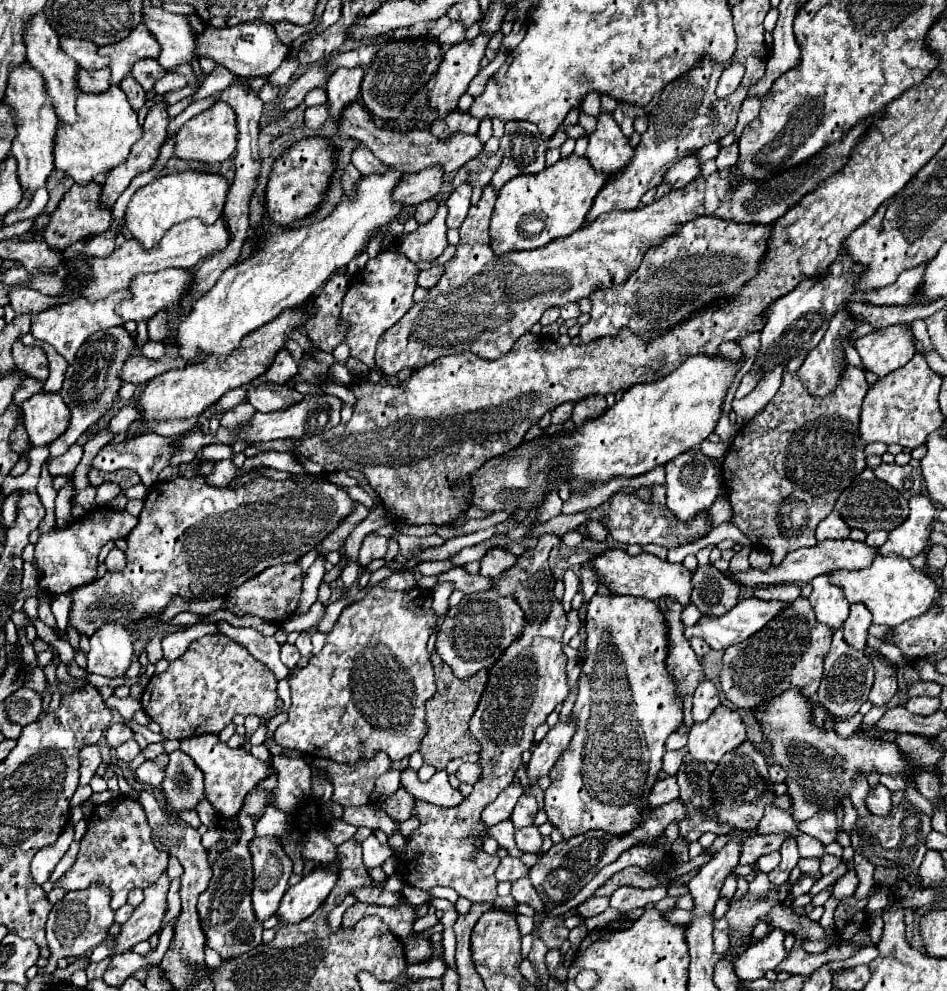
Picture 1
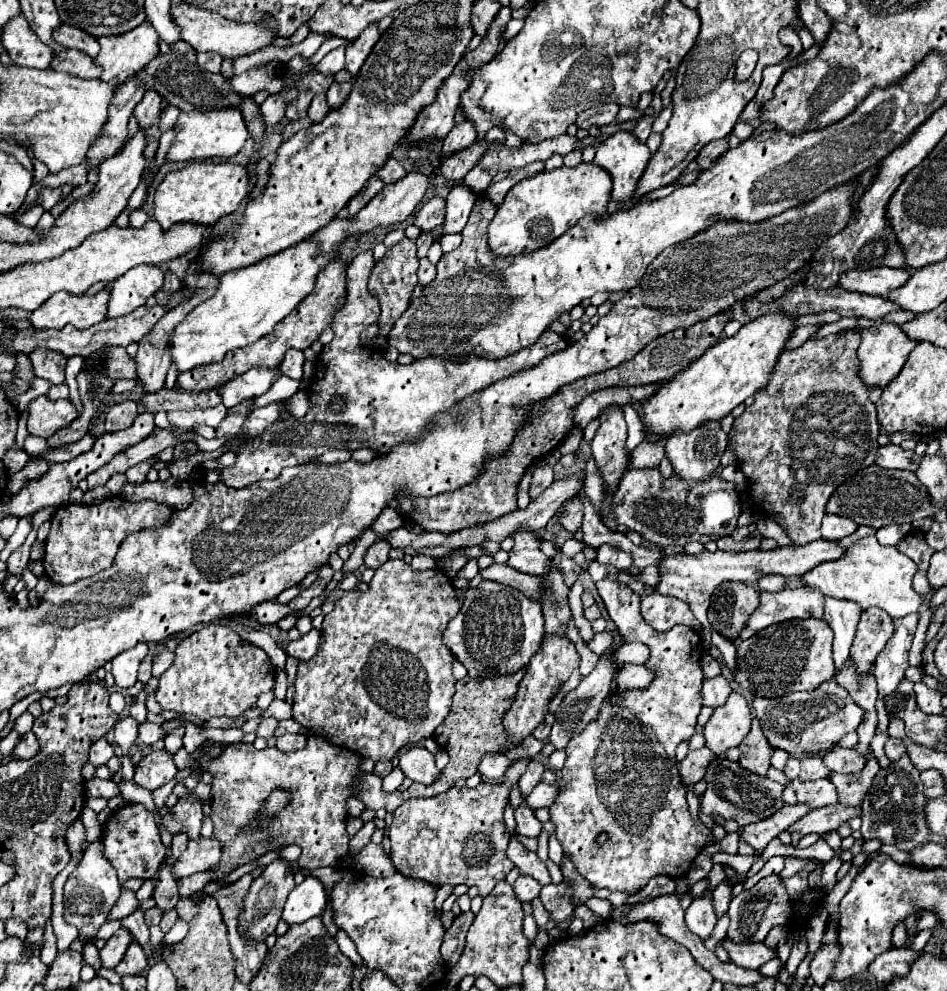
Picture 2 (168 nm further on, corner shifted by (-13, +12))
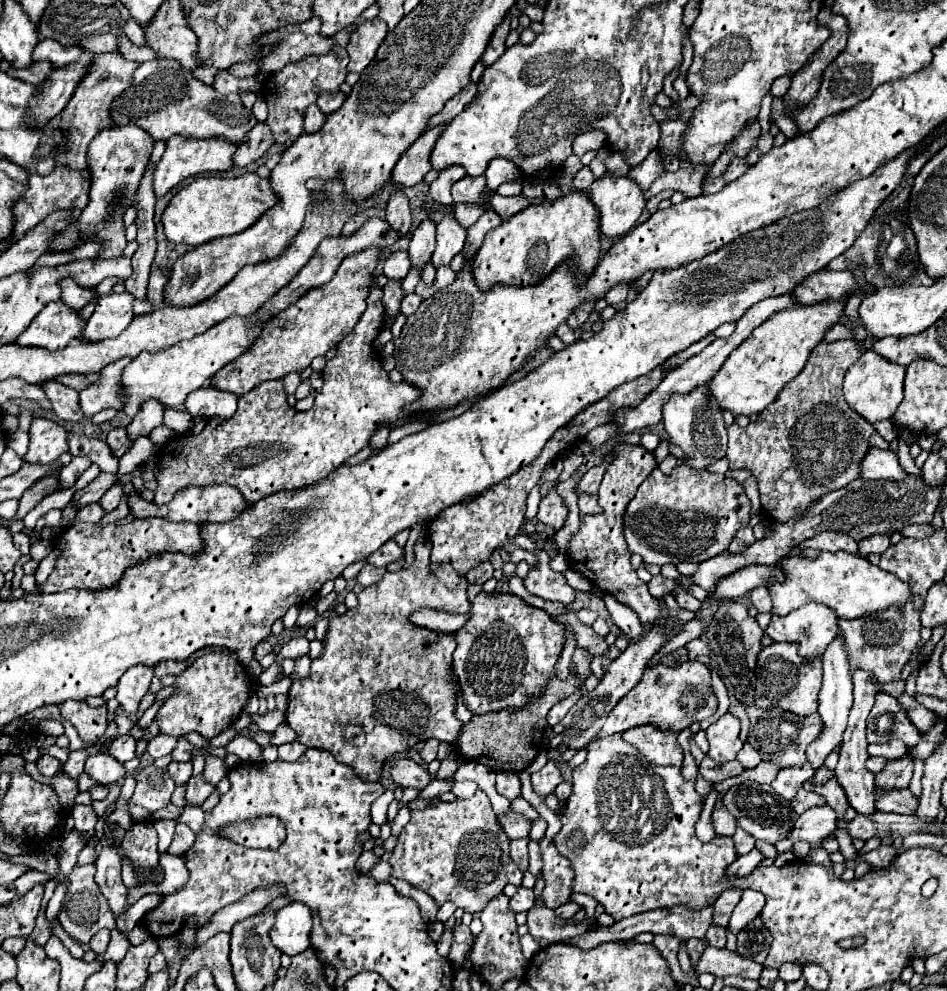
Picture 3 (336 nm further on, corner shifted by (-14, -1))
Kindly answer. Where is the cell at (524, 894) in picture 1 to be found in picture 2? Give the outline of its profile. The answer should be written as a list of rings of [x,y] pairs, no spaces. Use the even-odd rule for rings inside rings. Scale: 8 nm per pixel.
[[[520,875],[520,877],[516,879],[516,883],[512,885],[512,889],[514,889],[514,895],[516,895],[520,901],[532,901],[534,897],[540,895],[540,889],[542,889],[542,887],[538,887],[538,881],[532,879],[530,875]]]

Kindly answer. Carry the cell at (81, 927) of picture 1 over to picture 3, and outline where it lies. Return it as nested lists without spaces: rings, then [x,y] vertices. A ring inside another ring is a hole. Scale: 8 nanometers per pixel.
[[[87,864],[87,866],[75,866],[71,872],[71,886],[69,892],[63,900],[63,908],[59,914],[59,924],[61,928],[75,940],[81,944],[89,944],[91,938],[95,936],[95,932],[99,932],[101,928],[115,928],[115,916],[107,904],[107,898],[103,896],[103,892],[99,890],[97,882],[93,880],[95,876],[95,864]]]

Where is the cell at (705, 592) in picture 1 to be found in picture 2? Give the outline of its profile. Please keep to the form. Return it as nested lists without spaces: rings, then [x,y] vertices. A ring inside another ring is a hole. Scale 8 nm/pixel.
[[[722,583],[708,607],[708,621],[714,631],[730,641],[738,641],[748,617],[758,607],[758,591],[746,583]]]

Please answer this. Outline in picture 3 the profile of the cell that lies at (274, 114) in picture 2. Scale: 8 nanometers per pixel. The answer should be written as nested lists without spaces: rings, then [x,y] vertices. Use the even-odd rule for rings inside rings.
[[[257,122],[255,128],[251,128],[251,136],[247,136],[247,140],[237,146],[237,152],[233,154],[235,166],[249,166],[251,162],[259,160],[271,144],[273,144],[271,128],[267,128],[265,122]]]

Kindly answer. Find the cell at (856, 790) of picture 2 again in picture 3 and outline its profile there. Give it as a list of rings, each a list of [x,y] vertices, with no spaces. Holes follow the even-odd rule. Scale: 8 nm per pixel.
[[[831,778],[825,784],[817,784],[815,786],[815,792],[827,798],[827,804],[837,812],[837,818],[843,818],[847,814],[847,810],[849,810],[847,796],[843,792],[843,786],[835,778]]]

